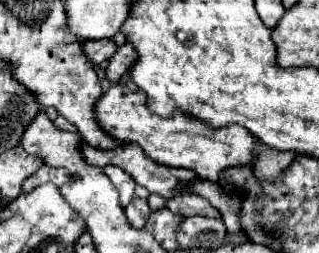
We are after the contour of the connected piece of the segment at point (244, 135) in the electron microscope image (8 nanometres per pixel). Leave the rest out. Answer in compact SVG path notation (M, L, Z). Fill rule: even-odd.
M113 84L103 94L103 98L97 100L95 114L101 128L107 130L113 138L139 144L151 160L165 166L189 168L203 180L217 182L223 170L245 164L255 170L255 178L277 178L297 158L295 152L279 152L263 146L261 142L257 142L257 138L251 138L247 128L239 124L211 130L211 126L199 122L197 118L183 116L179 110L173 110L169 118L163 118L149 110L147 94L143 94L143 90L131 92L121 84Z

